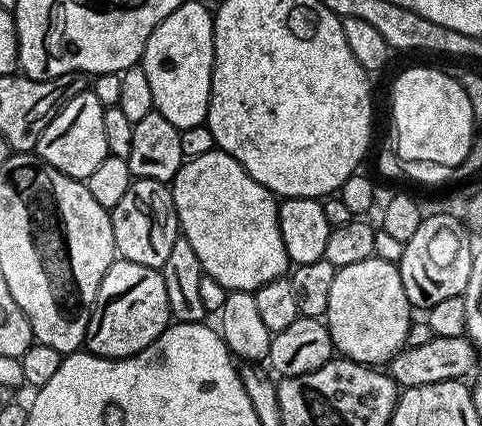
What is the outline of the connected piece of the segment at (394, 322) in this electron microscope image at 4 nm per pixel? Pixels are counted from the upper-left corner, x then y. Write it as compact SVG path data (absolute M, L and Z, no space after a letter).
M374 257L357 265L338 268L329 288L325 322L331 334L332 348L342 358L378 368L390 364L392 357L407 346L407 334L413 322L413 308L405 297L398 266Z

